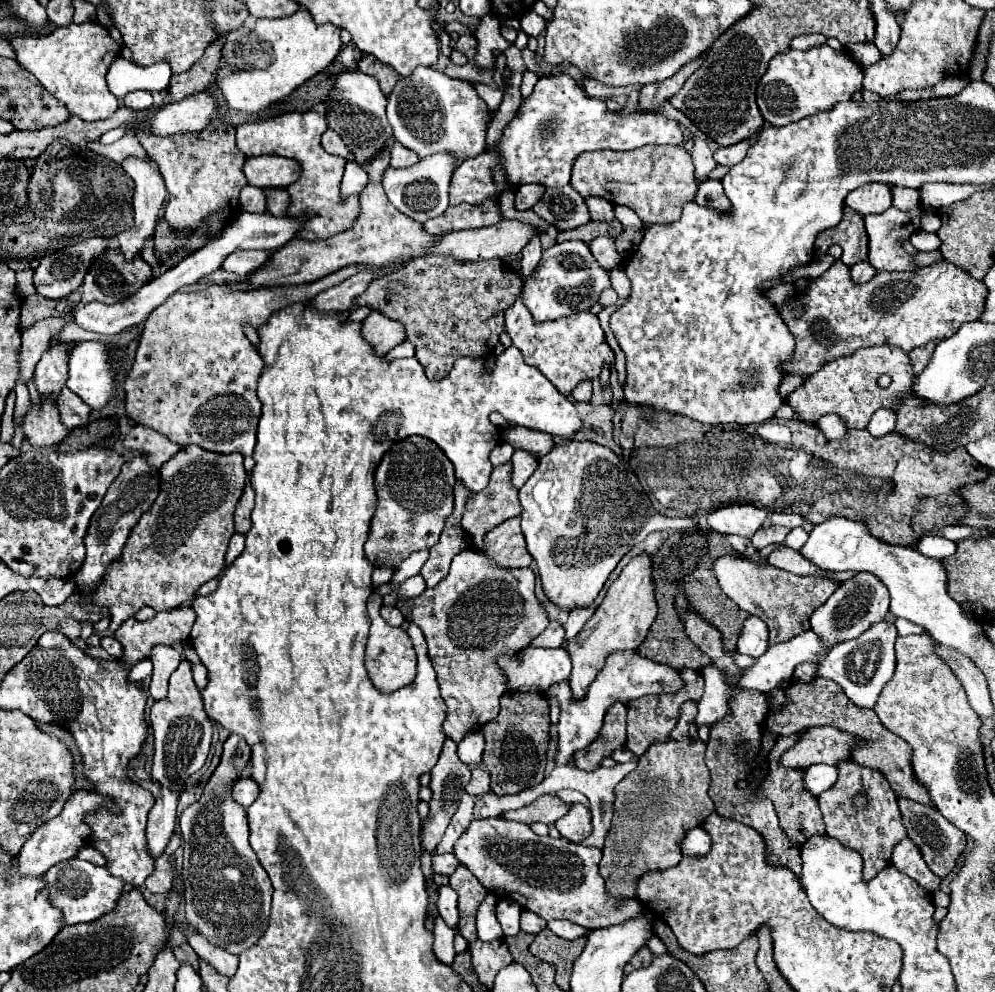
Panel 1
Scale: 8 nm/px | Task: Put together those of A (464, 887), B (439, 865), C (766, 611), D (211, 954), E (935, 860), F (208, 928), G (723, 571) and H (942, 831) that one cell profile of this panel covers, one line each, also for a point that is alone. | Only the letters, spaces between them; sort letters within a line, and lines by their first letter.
A
B
C G
D
E H
F

